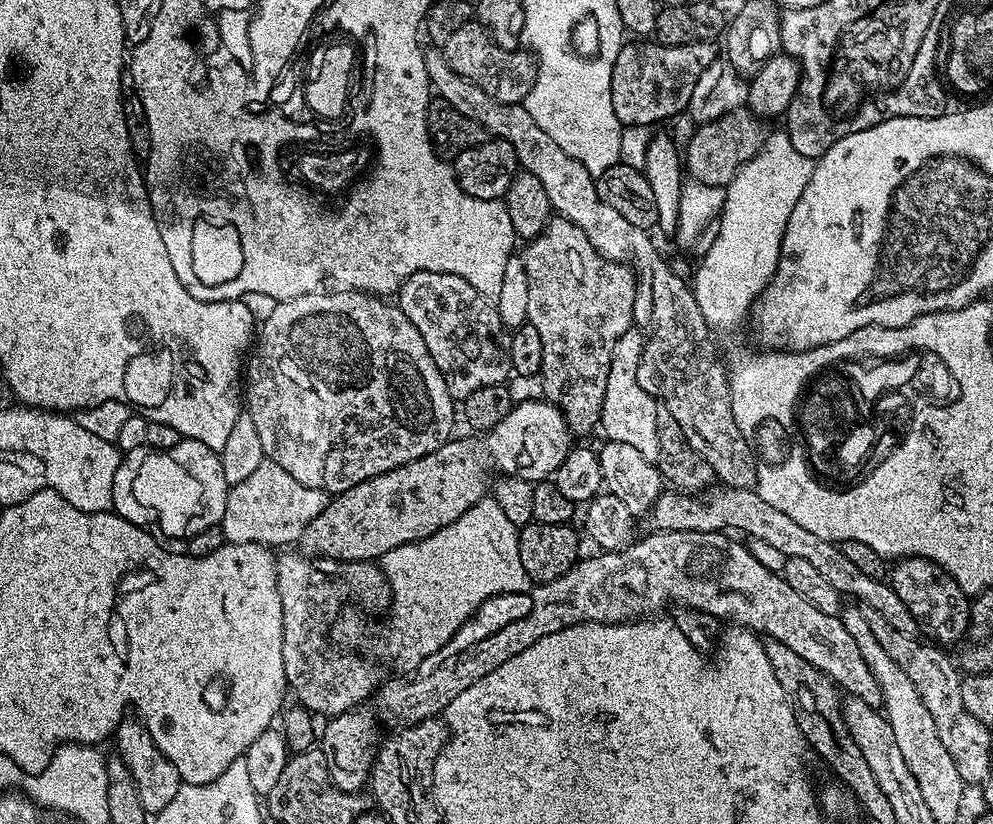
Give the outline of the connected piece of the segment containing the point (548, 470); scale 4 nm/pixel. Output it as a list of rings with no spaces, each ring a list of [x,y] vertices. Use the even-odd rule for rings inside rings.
[[[543,398],[524,400],[521,404],[519,401],[510,414],[506,414],[506,418],[492,428],[490,439],[496,451],[496,464],[501,468],[499,471],[533,482],[549,479],[558,466],[562,466],[574,444],[573,433],[569,432],[564,416]]]

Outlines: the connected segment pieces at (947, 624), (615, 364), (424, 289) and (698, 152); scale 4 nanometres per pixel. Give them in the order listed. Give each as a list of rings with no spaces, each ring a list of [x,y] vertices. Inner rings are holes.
[[[905,556],[893,563],[890,568],[890,583],[894,594],[906,602],[906,610],[914,618],[917,629],[925,637],[941,645],[959,645],[964,635],[970,632],[970,600],[952,576],[942,566],[926,558]]]
[[[636,328],[627,331],[615,343],[611,354],[610,375],[607,378],[606,398],[600,415],[600,428],[605,432],[605,439],[624,442],[637,450],[647,461],[656,463],[658,454],[657,399],[642,386],[638,386],[638,363],[644,349],[643,333]]]
[[[445,272],[410,274],[399,290],[398,307],[402,314],[406,314],[406,318],[410,318],[410,322],[414,322],[418,334],[422,334],[422,342],[426,342],[426,350],[430,350],[430,358],[434,358],[434,366],[438,366],[453,401],[462,402],[474,394],[474,390],[482,390],[482,386],[503,384],[509,379],[507,376],[512,372],[512,363],[508,357],[504,323],[489,297],[478,294],[478,290],[474,290],[466,278]]]
[[[747,110],[731,112],[722,118],[714,118],[710,122],[699,125],[695,130],[696,133],[688,140],[687,148],[683,151],[683,163],[686,167],[686,172],[693,181],[702,184],[712,184],[714,187],[725,187],[738,174],[738,170],[742,170],[742,166],[758,154],[760,145],[764,143],[765,133],[760,133],[762,121],[760,117],[752,115]]]

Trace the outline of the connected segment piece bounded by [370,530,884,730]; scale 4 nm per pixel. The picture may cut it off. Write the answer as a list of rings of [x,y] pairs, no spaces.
[[[655,530],[649,531],[649,536],[644,536],[637,539],[628,548],[622,552],[605,552],[603,550],[597,551],[597,556],[585,555],[583,558],[577,559],[575,566],[562,574],[562,578],[556,578],[554,582],[546,582],[545,584],[535,585],[531,589],[530,597],[532,596],[532,605],[528,608],[528,613],[525,616],[520,616],[517,620],[512,620],[509,624],[501,626],[497,632],[492,632],[489,636],[481,638],[477,644],[472,644],[469,648],[460,648],[457,652],[449,651],[447,654],[441,655],[439,658],[431,656],[421,662],[410,675],[405,678],[403,675],[393,675],[393,680],[388,680],[379,685],[370,704],[376,707],[376,716],[380,720],[385,720],[389,724],[389,729],[399,730],[407,728],[409,724],[417,724],[423,720],[435,720],[450,706],[450,702],[454,702],[454,698],[458,698],[458,694],[462,694],[462,690],[466,690],[466,686],[474,686],[474,682],[478,682],[482,678],[486,678],[486,674],[490,674],[494,670],[498,670],[498,666],[502,666],[502,662],[510,662],[510,658],[514,658],[518,654],[522,654],[522,650],[526,650],[530,646],[534,646],[534,642],[538,642],[538,638],[546,638],[550,634],[560,632],[564,628],[569,628],[575,624],[623,624],[629,619],[631,612],[660,612],[667,604],[676,604],[675,606],[683,606],[686,608],[696,608],[699,612],[705,612],[711,616],[715,616],[721,622],[727,622],[732,626],[739,626],[748,629],[750,632],[755,632],[761,637],[777,640],[782,642],[782,646],[790,646],[790,650],[794,650],[794,654],[799,654],[801,658],[806,658],[806,662],[810,662],[810,666],[814,666],[818,670],[822,670],[830,679],[832,679],[837,686],[839,686],[845,693],[851,696],[862,698],[862,702],[866,702],[870,707],[879,709],[884,702],[884,695],[880,693],[878,682],[874,678],[874,674],[870,670],[870,666],[862,658],[861,651],[858,650],[857,644],[854,643],[854,638],[850,638],[850,630],[846,630],[846,626],[840,621],[839,616],[831,616],[830,614],[822,614],[822,610],[818,610],[814,606],[810,606],[810,602],[806,602],[806,598],[802,598],[802,594],[798,594],[798,590],[793,590],[789,584],[784,581],[783,575],[778,572],[771,572],[766,570],[766,566],[762,566],[762,562],[758,562],[758,558],[754,558],[754,554],[748,549],[747,543],[741,542],[739,544],[736,540],[731,540],[731,535],[724,532],[695,532],[694,530],[666,530],[665,532],[657,532]]]

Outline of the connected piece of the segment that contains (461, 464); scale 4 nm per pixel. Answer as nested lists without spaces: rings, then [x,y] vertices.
[[[453,438],[414,462],[333,495],[326,510],[306,526],[298,544],[313,558],[376,562],[398,546],[450,526],[485,496],[484,468],[475,450],[466,441]]]

